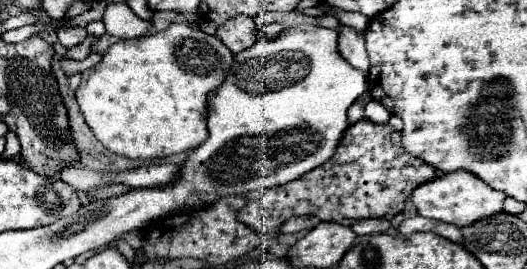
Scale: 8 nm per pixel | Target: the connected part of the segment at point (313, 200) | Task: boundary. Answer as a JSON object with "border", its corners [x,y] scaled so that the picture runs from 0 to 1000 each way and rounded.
{"border":[[[694,439],[664,468],[634,580],[600,632],[554,669],[543,691],[459,721],[467,766],[452,788],[452,818],[497,877],[524,877],[528,848],[554,803],[600,803],[645,833],[672,833],[683,810],[744,810],[767,773],[767,743],[786,691],[812,677],[827,632],[763,558],[759,491],[744,468],[713,468]]]}

